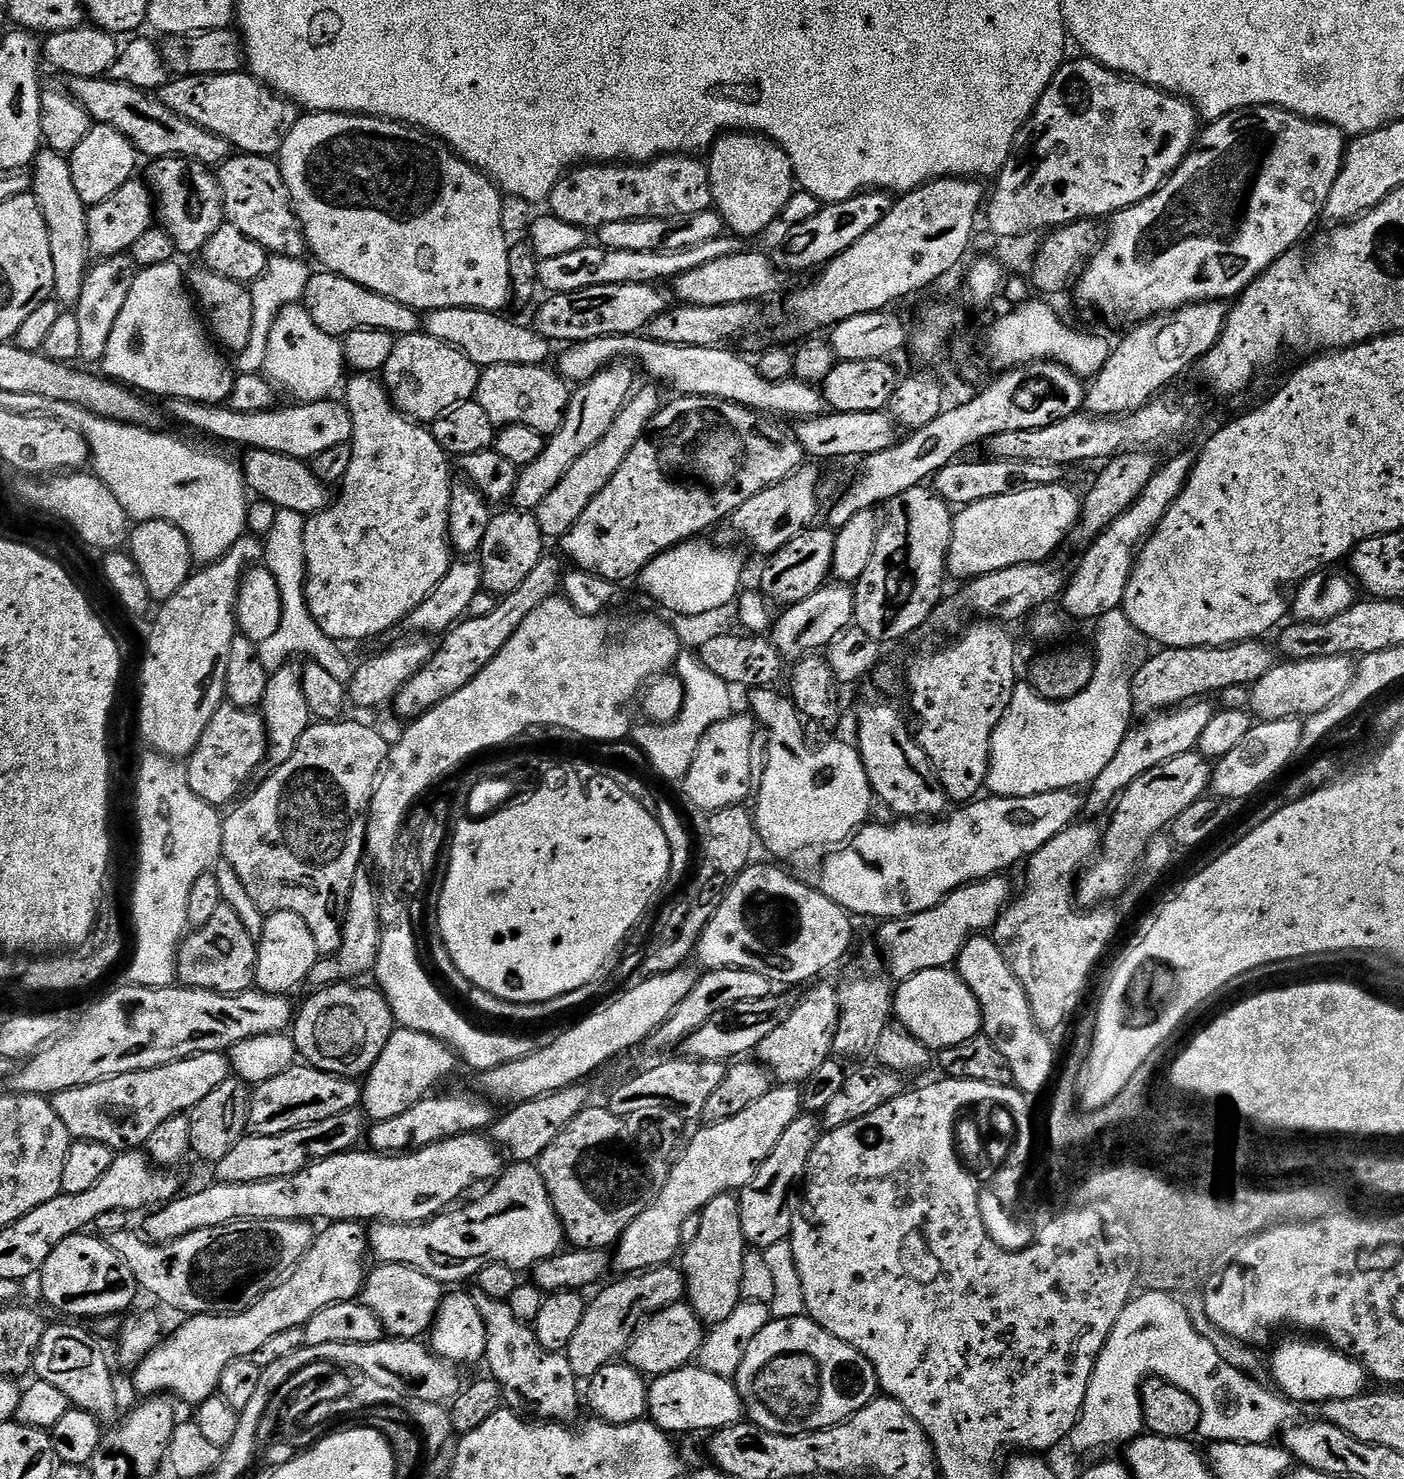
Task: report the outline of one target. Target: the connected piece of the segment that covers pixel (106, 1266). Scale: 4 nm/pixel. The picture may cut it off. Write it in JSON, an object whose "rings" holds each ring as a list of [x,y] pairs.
{"rings":[[[81,1234],[68,1236],[58,1246],[54,1254],[46,1258],[40,1267],[38,1281],[44,1300],[52,1308],[65,1312],[65,1317],[107,1316],[119,1317],[136,1300],[138,1285],[130,1266],[99,1235]]]}

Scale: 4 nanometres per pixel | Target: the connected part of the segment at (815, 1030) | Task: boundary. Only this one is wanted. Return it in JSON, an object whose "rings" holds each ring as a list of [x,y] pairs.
{"rings":[[[816,982],[807,989],[804,1001],[793,1007],[791,1015],[777,1030],[762,1038],[758,1049],[759,1063],[770,1069],[780,1084],[798,1086],[807,1083],[814,1070],[831,1059],[834,1034],[840,1017],[840,993],[837,985]]]}

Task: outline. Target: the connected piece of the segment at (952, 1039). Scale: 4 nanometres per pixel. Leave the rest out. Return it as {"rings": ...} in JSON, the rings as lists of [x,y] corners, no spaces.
{"rings":[[[951,967],[922,970],[914,978],[899,981],[894,992],[894,1016],[899,1027],[933,1050],[962,1046],[962,1042],[981,1035],[984,1026],[978,998],[974,998],[959,971]]]}

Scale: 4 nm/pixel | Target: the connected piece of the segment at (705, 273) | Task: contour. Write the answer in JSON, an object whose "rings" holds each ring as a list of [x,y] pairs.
{"rings":[[[743,250],[739,254],[729,255],[714,262],[708,262],[700,268],[690,270],[681,276],[673,279],[672,289],[673,295],[679,297],[678,300],[681,303],[700,306],[720,306],[720,305],[733,305],[734,302],[758,302],[763,300],[766,296],[772,296],[775,292],[783,293],[785,289],[789,287],[788,281],[790,276],[781,271],[779,267],[774,263],[772,265],[771,260],[760,252],[749,252],[749,250]]]}

